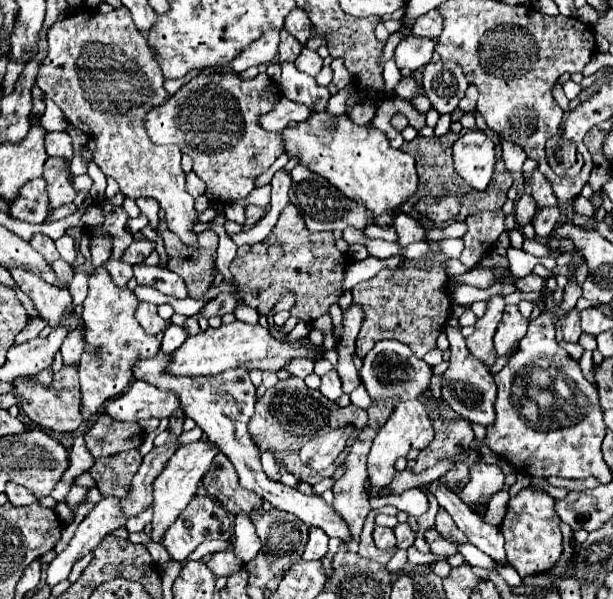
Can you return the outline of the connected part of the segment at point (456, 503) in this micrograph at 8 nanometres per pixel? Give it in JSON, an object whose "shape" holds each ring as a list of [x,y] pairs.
{"shape":[[[437,482],[429,484],[433,496],[437,498],[439,506],[443,506],[455,520],[455,524],[459,526],[459,530],[469,538],[471,544],[475,544],[479,550],[483,550],[487,556],[491,556],[493,560],[497,560],[501,566],[507,566],[507,556],[505,556],[505,540],[499,528],[483,522],[479,518],[479,514],[467,510],[467,504],[455,494],[445,490],[443,486],[439,486]]]}

